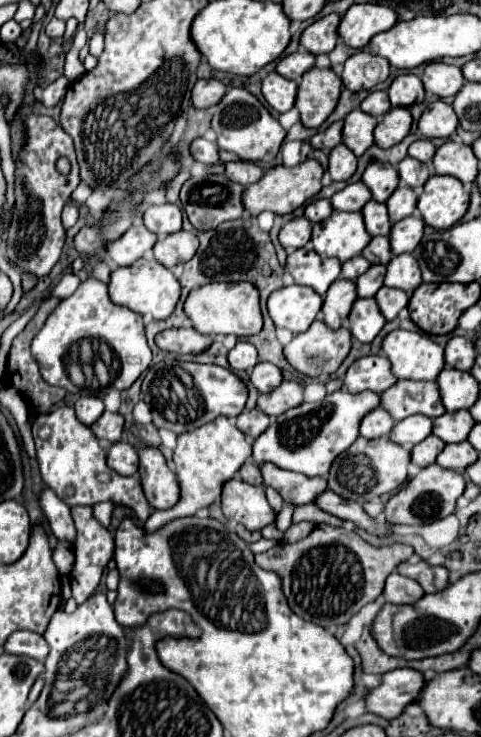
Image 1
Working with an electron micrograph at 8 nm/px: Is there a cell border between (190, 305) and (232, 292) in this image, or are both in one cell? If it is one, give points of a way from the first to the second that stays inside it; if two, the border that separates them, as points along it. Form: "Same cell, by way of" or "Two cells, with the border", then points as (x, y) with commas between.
Same cell, by way of (211, 298)

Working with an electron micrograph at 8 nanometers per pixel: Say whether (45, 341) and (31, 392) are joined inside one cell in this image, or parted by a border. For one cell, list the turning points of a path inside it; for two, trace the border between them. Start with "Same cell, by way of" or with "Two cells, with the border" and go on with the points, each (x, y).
Two cells, with the border (62, 299), (57, 308), (49, 315), (43, 328), (33, 339), (30, 350), (35, 361), (39, 364), (43, 379), (49, 385), (66, 389), (69, 396)

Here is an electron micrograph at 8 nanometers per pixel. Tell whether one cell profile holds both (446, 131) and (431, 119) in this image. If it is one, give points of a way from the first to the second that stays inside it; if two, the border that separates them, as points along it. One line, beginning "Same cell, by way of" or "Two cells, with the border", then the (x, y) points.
Same cell, by way of (440, 123)

